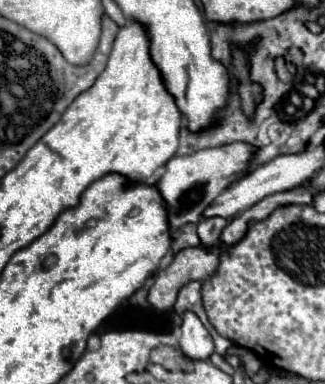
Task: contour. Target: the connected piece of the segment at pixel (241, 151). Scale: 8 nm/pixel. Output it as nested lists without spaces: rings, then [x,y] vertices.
[[[232,143],[228,147],[204,149],[186,157],[172,157],[166,163],[162,177],[156,181],[156,189],[166,203],[168,209],[168,225],[170,231],[178,231],[188,223],[198,223],[202,211],[244,171],[248,171],[248,163],[252,159],[252,147],[248,143]]]

